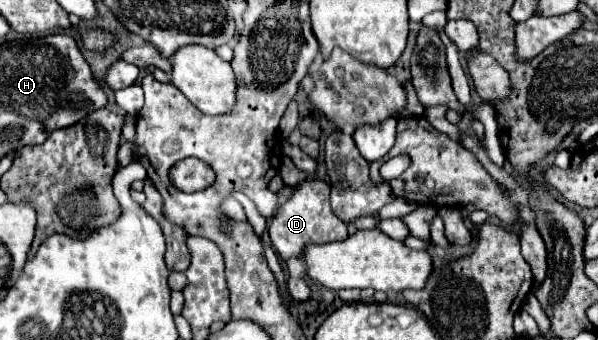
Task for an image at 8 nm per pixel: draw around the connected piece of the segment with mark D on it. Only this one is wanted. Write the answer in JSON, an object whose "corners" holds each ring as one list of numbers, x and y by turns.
{"corners":[[307,178,305,182,301,182,295,194,283,206,279,206,279,212,273,216,269,226,269,236,275,252,283,260,301,256,303,246,307,244,327,244,327,242,345,240,347,226,331,212,329,206,329,184,317,178]]}

